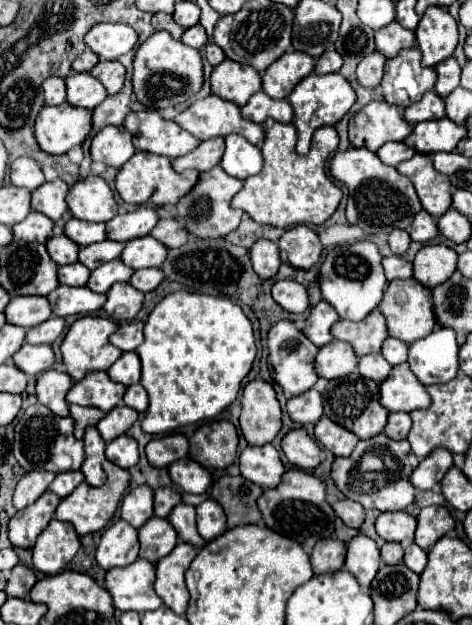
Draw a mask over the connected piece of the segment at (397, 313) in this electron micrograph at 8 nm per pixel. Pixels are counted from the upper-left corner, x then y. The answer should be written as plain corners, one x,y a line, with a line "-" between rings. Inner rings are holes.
414,277
392,279
386,287
386,291
384,291
384,299
382,299
378,309
386,317
388,335
404,341
406,345
414,343
416,339
422,339
436,325
436,317
434,317
434,311
432,311
432,291
422,287
422,283
418,283

